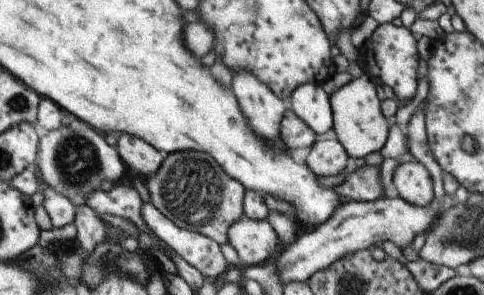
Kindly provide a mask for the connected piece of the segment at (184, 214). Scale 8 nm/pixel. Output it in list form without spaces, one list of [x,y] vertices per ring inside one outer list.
[[[177,152],[169,154],[161,168],[144,183],[149,193],[150,203],[175,226],[189,227],[218,245],[226,242],[226,232],[244,214],[241,208],[243,186],[227,178],[217,162],[205,152]]]

